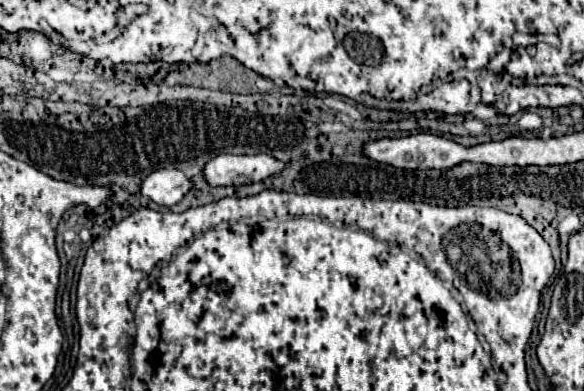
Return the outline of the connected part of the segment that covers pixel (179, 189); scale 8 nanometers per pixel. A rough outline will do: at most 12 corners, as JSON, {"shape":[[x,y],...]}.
{"shape":[[159,169],[141,183],[141,195],[171,207],[191,191],[181,171]]}

